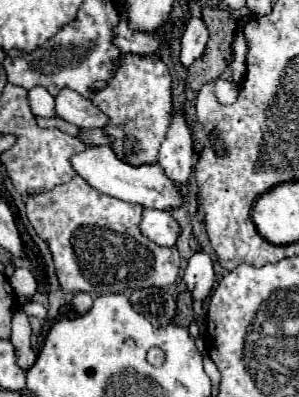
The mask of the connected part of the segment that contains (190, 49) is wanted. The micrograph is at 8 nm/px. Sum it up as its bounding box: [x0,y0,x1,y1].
[180,17,208,67]

